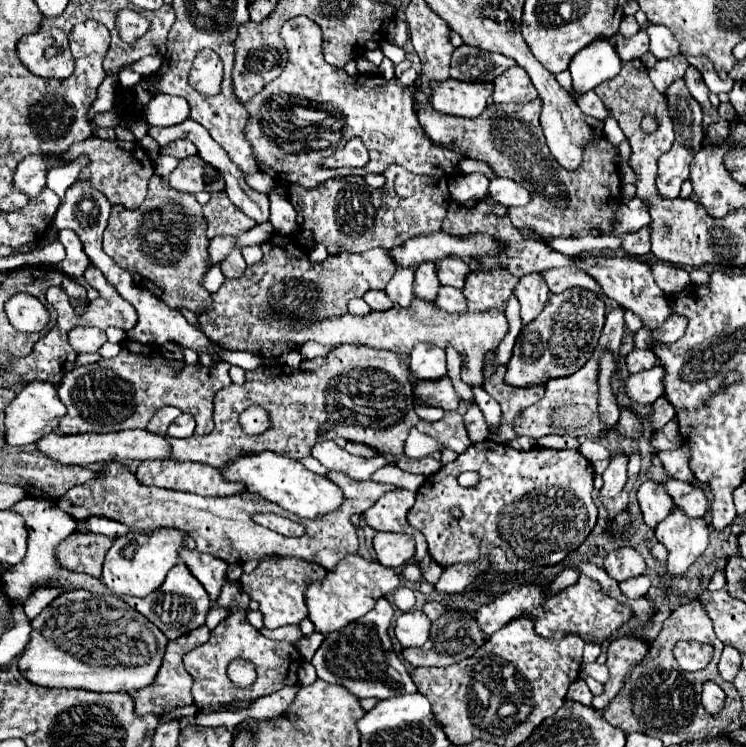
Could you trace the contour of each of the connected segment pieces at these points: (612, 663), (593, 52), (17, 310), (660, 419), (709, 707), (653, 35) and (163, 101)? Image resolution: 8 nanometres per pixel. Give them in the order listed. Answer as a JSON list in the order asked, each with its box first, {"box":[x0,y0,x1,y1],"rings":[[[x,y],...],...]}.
[{"box":[592,636,648,710],"rings":[[[622,636],[622,638],[614,638],[610,642],[610,646],[606,650],[606,654],[608,654],[606,664],[610,668],[610,680],[606,682],[604,694],[592,700],[594,708],[604,710],[608,706],[608,702],[620,692],[620,688],[624,686],[632,668],[636,664],[640,664],[640,660],[646,656],[646,652],[648,652],[648,642],[638,636]]]},{"box":[568,40,622,94],"rings":[[[594,40],[588,48],[582,48],[568,66],[574,90],[578,94],[588,92],[600,82],[614,78],[620,68],[622,60],[610,40]]]},{"box":[4,292,50,332],"rings":[[[28,292],[14,294],[4,304],[4,310],[10,324],[20,332],[42,332],[50,322],[50,314],[46,306]]]},{"box":[650,397,675,430],"rings":[[[660,397],[652,404],[653,412],[650,416],[655,430],[661,430],[675,416],[674,407],[664,397]]]},{"box":[702,682,724,714],"rings":[[[704,682],[704,688],[702,688],[702,706],[708,714],[718,714],[720,708],[724,708],[724,690],[714,684],[714,682]]]},{"box":[645,22,682,60],"rings":[[[649,22],[645,31],[650,39],[649,51],[652,52],[658,60],[682,54],[678,41],[665,26],[655,25]]]},{"box":[142,94,190,126],"rings":[[[156,94],[144,106],[142,120],[148,126],[174,126],[184,122],[188,114],[190,114],[190,108],[184,98],[170,96],[170,94]]]}]

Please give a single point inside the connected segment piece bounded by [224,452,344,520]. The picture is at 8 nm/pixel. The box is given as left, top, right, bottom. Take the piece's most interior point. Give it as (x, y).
(284, 481)

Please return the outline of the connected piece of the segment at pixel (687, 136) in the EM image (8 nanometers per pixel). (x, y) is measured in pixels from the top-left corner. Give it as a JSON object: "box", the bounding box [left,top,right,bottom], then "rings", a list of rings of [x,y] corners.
{"box":[656,80,704,198],"rings":[[[674,80],[668,90],[666,90],[666,96],[668,96],[668,110],[670,110],[670,116],[674,120],[674,132],[676,132],[676,140],[674,140],[674,146],[658,160],[658,178],[656,178],[656,188],[660,192],[662,198],[678,198],[680,194],[680,186],[682,182],[688,178],[688,166],[694,158],[694,154],[700,150],[702,146],[702,138],[704,138],[704,128],[702,128],[702,108],[700,104],[690,96],[684,80]]]}

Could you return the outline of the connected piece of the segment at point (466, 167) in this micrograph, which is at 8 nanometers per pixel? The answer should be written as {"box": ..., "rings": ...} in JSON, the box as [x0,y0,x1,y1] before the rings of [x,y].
{"box":[458,158,498,180],"rings":[[[464,158],[464,160],[458,164],[458,168],[460,168],[460,174],[480,172],[480,174],[484,174],[488,180],[494,180],[494,178],[498,178],[498,176],[496,176],[496,172],[492,172],[492,168],[488,168],[488,164],[484,164],[484,162],[478,162],[478,160],[468,160],[468,158]]]}

